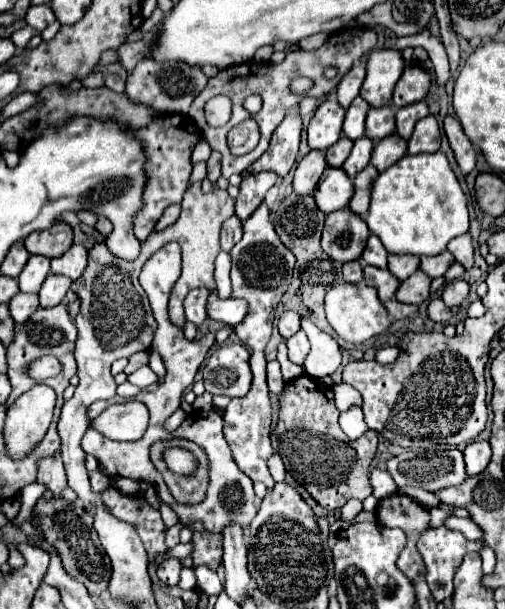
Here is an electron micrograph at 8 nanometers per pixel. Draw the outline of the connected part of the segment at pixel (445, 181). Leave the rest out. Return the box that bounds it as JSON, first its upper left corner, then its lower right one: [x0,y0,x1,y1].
[366,151,468,255]

